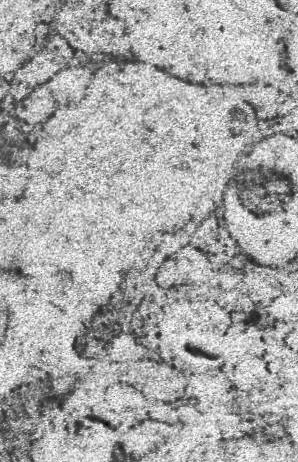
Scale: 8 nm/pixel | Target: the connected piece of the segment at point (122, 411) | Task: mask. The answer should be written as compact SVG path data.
M114 385L106 393L106 407L108 411L114 413L118 425L124 431L134 429L142 421L148 419L148 409L146 409L146 399L140 391L134 387L126 385Z

